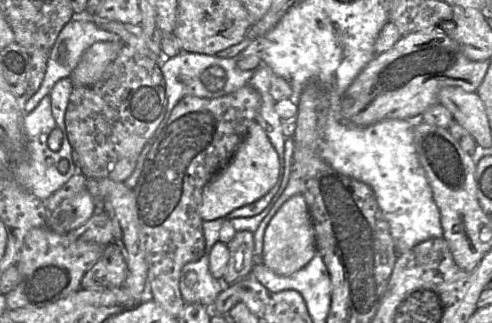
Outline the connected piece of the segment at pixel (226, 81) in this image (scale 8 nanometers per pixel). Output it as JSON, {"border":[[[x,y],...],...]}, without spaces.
{"border":[[[182,51],[174,57],[167,57],[161,62],[161,70],[166,84],[167,109],[163,120],[156,130],[161,134],[175,105],[185,96],[214,99],[236,92],[249,83],[255,70],[241,70],[235,58],[220,58],[217,55],[206,55]]]}

